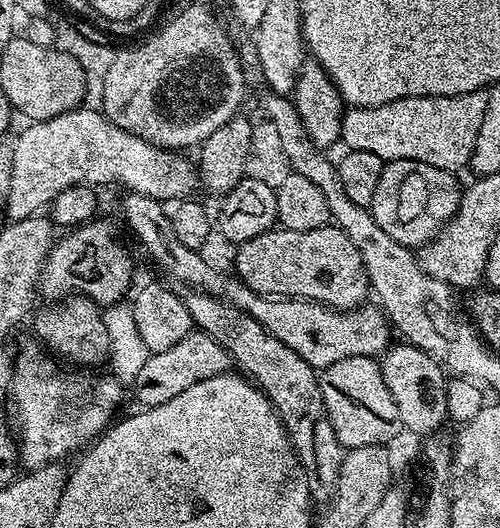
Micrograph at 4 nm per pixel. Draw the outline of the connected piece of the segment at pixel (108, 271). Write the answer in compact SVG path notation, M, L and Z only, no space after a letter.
M92 219L74 226L63 238L54 242L44 263L41 293L47 299L62 299L75 294L93 299L106 307L124 300L132 288L131 261L127 257L115 257L115 225L111 221Z

